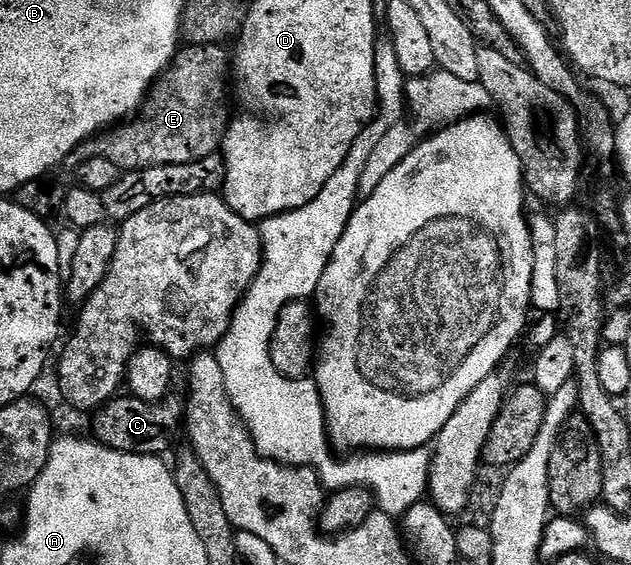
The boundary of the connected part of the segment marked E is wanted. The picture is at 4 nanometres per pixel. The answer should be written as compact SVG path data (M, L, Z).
M222 45L183 48L151 88L140 109L142 117L135 116L89 141L82 141L66 156L65 168L76 171L88 159L103 157L116 163L123 173L131 173L172 163L196 163L219 152L232 120L232 112L226 106L225 77L225 73L231 72L232 65L224 50Z

